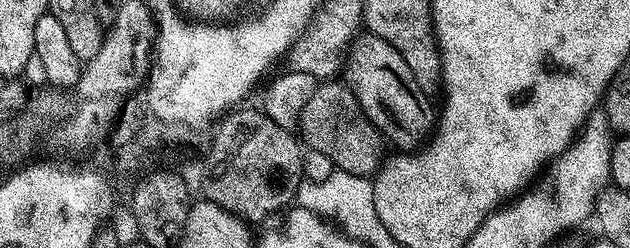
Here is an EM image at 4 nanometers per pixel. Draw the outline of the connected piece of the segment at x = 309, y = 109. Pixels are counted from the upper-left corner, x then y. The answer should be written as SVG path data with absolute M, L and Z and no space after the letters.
M335 82L320 83L313 90L313 98L305 102L297 119L298 135L308 149L311 147L313 151L328 156L335 163L332 165L336 169L367 176L380 167L384 155L384 137L373 126L373 122L369 122L346 83L333 83Z

